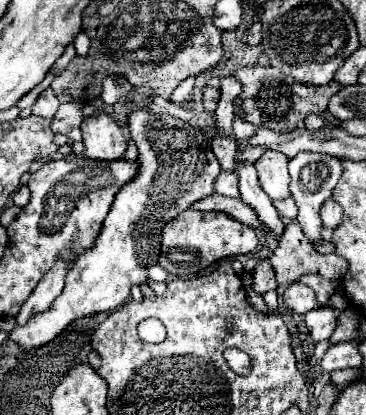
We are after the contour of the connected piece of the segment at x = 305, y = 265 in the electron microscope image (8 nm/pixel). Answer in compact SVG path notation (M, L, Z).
M298 222L286 226L282 236L278 238L278 248L268 256L276 278L280 284L292 284L308 274L320 274L324 278L340 280L340 272L348 270L340 262L340 256L330 258L312 250L308 240L304 240L302 228Z

